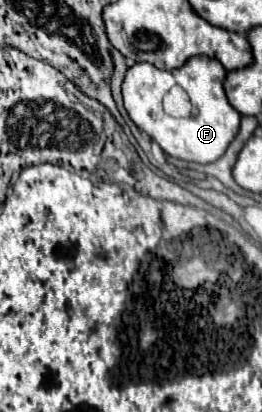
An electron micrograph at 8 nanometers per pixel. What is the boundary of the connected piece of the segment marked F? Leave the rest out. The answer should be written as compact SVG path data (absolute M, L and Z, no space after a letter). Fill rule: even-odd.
M205 55L191 57L185 65L173 71L161 71L151 63L135 63L127 69L123 79L125 109L131 121L139 129L143 129L155 143L159 143L159 147L167 155L195 163L211 163L225 153L227 145L239 129L239 113L229 105L223 91L225 73L227 71L219 61ZM173 85L181 85L191 99L193 109L187 117L175 119L163 111L161 99Z

